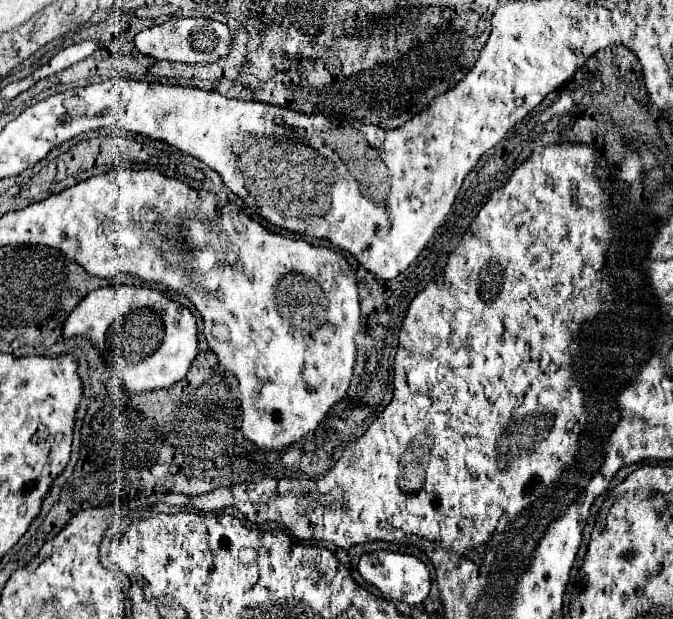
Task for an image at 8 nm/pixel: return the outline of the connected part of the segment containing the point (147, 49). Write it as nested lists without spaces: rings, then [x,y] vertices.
[[[190,17],[190,19],[172,19],[150,29],[140,31],[134,37],[134,45],[142,55],[164,59],[164,61],[180,61],[180,63],[212,63],[220,57],[228,55],[230,49],[230,31],[226,25],[204,19],[204,17]]]

